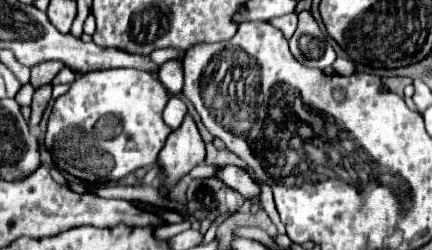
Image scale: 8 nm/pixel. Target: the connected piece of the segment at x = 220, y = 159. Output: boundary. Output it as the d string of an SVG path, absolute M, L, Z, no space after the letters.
M210 142L206 144L206 160L204 160L204 162L206 162L206 164L218 164L218 166L238 164L238 166L244 166L244 168L246 168L246 164L244 164L236 154L228 152L228 150L216 150Z

